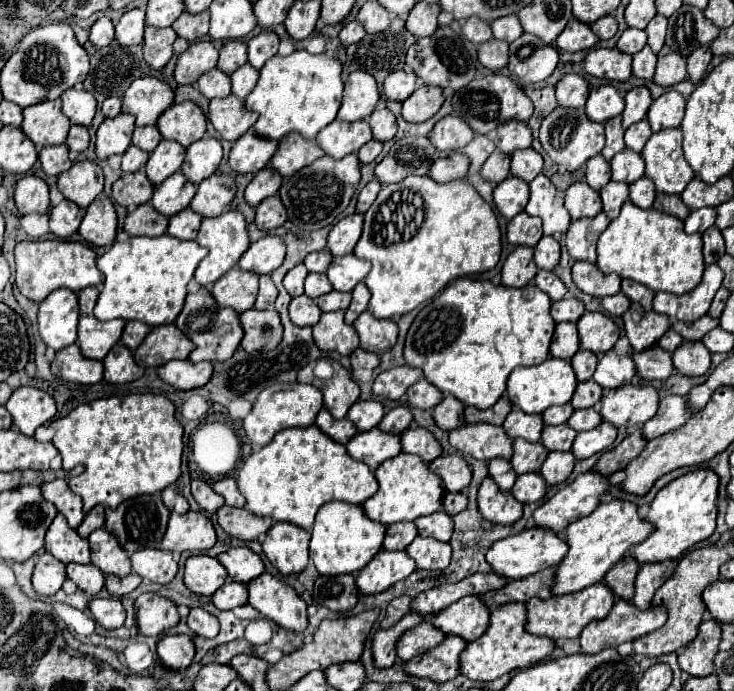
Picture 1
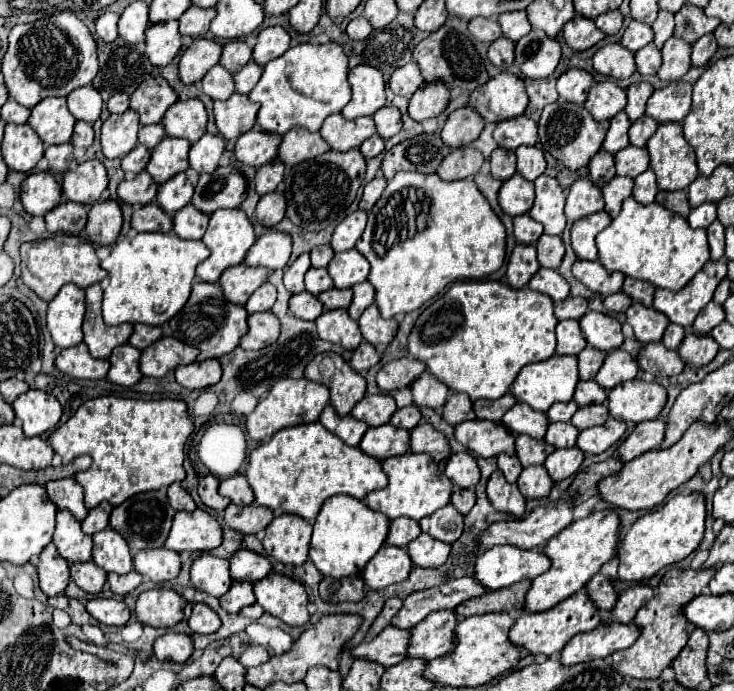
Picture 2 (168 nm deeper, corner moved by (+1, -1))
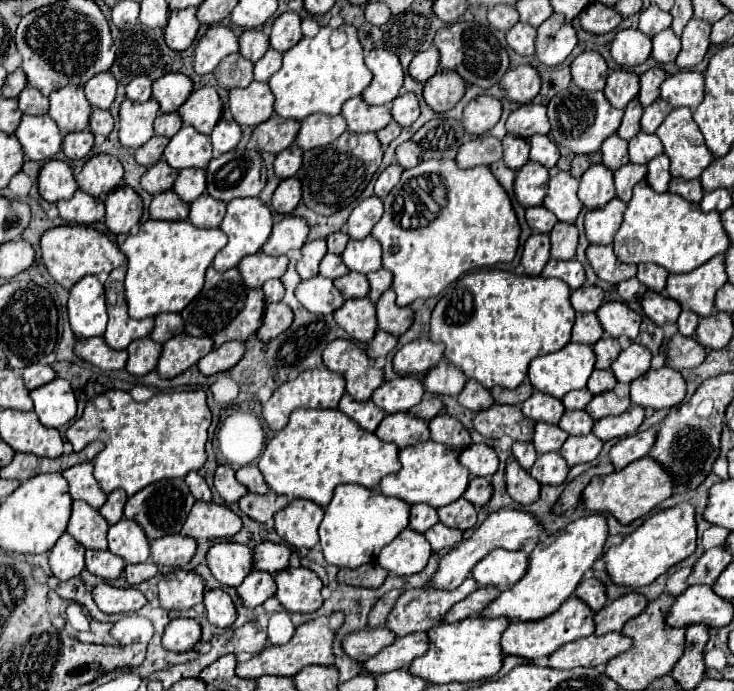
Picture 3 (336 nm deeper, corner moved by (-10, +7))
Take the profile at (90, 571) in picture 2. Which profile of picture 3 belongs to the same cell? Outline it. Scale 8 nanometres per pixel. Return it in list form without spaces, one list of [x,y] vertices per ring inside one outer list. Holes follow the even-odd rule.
[[[86,550],[86,568],[94,576],[100,576],[102,580],[110,582],[116,580],[124,570],[124,560],[120,556],[114,556],[110,550]]]

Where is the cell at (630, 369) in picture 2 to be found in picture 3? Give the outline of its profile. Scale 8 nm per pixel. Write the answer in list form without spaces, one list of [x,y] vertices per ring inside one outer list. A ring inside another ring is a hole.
[[[632,342],[626,350],[622,350],[612,364],[612,372],[616,380],[622,384],[630,384],[648,370],[650,370],[650,350],[636,342]]]

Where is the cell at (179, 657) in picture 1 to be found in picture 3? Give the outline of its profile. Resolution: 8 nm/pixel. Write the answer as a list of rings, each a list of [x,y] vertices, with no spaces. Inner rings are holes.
[[[176,618],[166,626],[162,644],[166,650],[172,650],[172,652],[188,652],[188,650],[194,650],[194,646],[200,642],[200,634],[202,634],[202,628],[196,620]]]

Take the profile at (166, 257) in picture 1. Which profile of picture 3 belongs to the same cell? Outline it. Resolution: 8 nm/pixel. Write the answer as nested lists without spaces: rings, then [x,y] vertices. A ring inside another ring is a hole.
[[[148,220],[138,234],[130,234],[120,246],[128,258],[126,302],[128,314],[136,320],[154,318],[162,312],[182,312],[202,290],[206,268],[218,250],[226,246],[226,234],[220,228],[196,228],[188,220],[166,222]]]

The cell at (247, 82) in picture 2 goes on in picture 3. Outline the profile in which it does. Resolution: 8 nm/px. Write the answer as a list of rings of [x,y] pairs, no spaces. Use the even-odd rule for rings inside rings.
[[[268,50],[256,64],[254,64],[254,80],[266,82],[274,72],[278,72],[282,66],[282,54],[276,50]]]

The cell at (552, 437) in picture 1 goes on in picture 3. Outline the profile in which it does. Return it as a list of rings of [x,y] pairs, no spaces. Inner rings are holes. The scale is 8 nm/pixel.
[[[566,410],[560,424],[560,428],[564,428],[564,432],[568,434],[576,434],[576,436],[586,436],[592,432],[592,426],[594,426],[594,420],[592,416],[586,412],[586,410]]]

